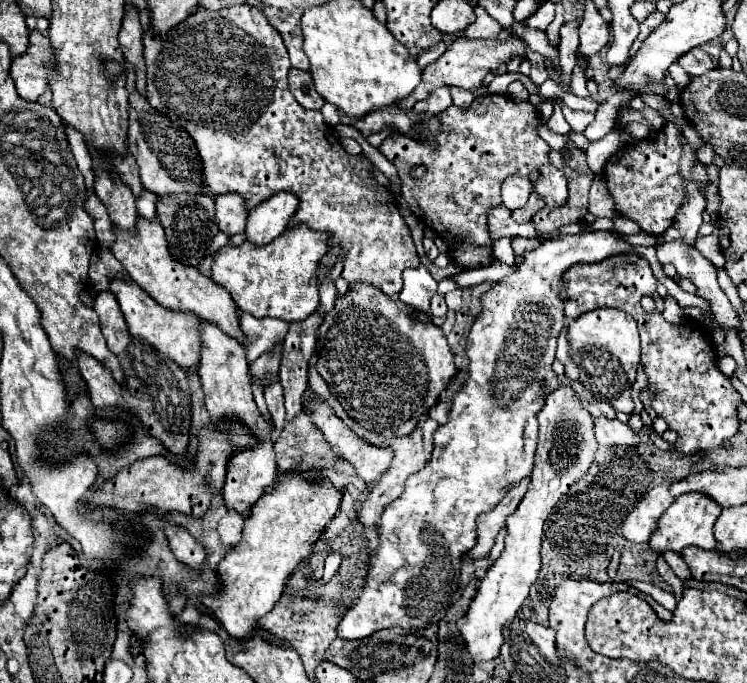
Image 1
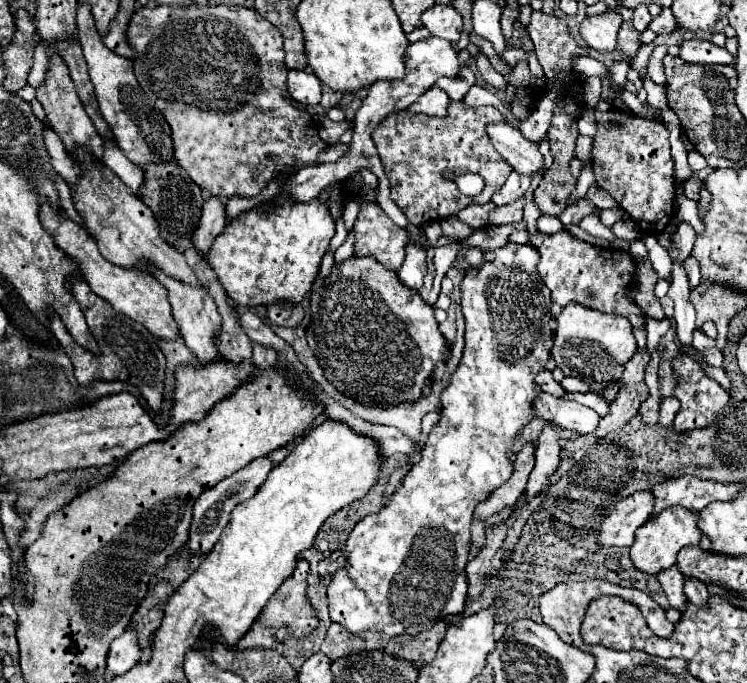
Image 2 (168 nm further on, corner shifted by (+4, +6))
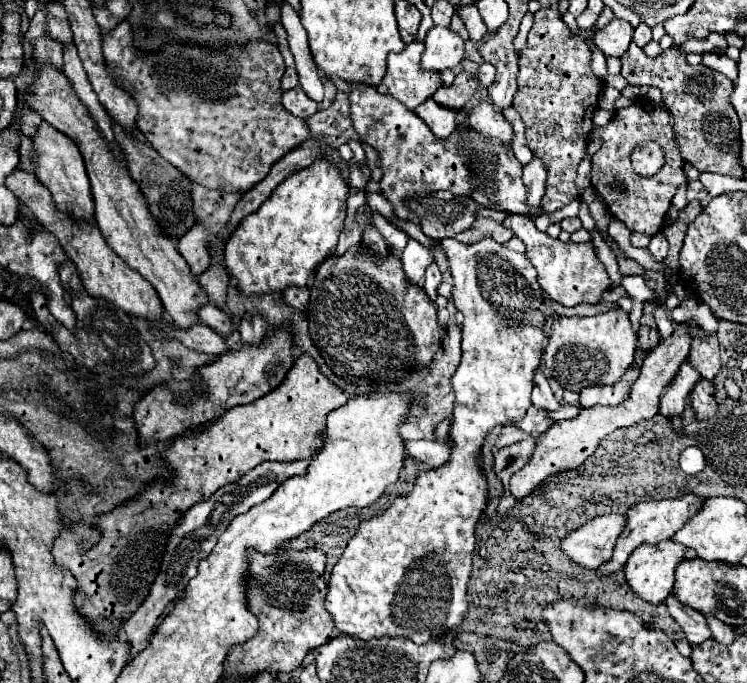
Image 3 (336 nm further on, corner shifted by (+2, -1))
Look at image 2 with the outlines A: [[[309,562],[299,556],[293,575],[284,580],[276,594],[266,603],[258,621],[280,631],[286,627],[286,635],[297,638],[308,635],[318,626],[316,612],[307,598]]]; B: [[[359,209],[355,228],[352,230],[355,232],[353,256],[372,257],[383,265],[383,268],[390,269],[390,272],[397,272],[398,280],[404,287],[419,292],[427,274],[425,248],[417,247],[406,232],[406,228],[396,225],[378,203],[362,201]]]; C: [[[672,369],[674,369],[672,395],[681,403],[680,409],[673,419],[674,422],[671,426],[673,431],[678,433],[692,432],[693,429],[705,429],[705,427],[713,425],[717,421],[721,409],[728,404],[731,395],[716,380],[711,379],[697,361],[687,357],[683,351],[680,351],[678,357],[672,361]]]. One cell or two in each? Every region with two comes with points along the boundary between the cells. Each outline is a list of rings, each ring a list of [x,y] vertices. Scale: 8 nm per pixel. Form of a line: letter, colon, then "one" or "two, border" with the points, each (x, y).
A: one
B: two, border (412, 241), (406, 246), (404, 260), (397, 272)
C: one

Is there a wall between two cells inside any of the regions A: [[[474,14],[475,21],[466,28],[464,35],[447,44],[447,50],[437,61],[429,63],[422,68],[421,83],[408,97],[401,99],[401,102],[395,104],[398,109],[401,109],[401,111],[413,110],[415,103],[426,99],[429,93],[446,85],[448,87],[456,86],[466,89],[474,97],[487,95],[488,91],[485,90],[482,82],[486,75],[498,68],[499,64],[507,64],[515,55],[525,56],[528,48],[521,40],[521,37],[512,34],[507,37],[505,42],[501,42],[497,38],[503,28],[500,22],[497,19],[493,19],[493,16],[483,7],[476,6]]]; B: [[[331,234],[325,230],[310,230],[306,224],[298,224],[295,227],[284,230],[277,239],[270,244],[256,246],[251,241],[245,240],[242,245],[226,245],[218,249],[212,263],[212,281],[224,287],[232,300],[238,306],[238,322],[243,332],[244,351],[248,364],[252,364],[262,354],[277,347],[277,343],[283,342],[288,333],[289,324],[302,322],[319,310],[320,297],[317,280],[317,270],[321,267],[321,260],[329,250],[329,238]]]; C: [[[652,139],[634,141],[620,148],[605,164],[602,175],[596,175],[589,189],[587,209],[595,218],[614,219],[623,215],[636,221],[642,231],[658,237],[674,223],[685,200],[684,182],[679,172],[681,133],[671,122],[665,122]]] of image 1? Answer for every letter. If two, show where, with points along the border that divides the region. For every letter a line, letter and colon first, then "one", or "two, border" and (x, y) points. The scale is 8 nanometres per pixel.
A: two, border (463, 35), (472, 39), (496, 37)
B: two, border (239, 310), (244, 310), (257, 317), (281, 318), (288, 324)
C: two, border (602, 175), (607, 191), (613, 200), (615, 210), (619, 214)

